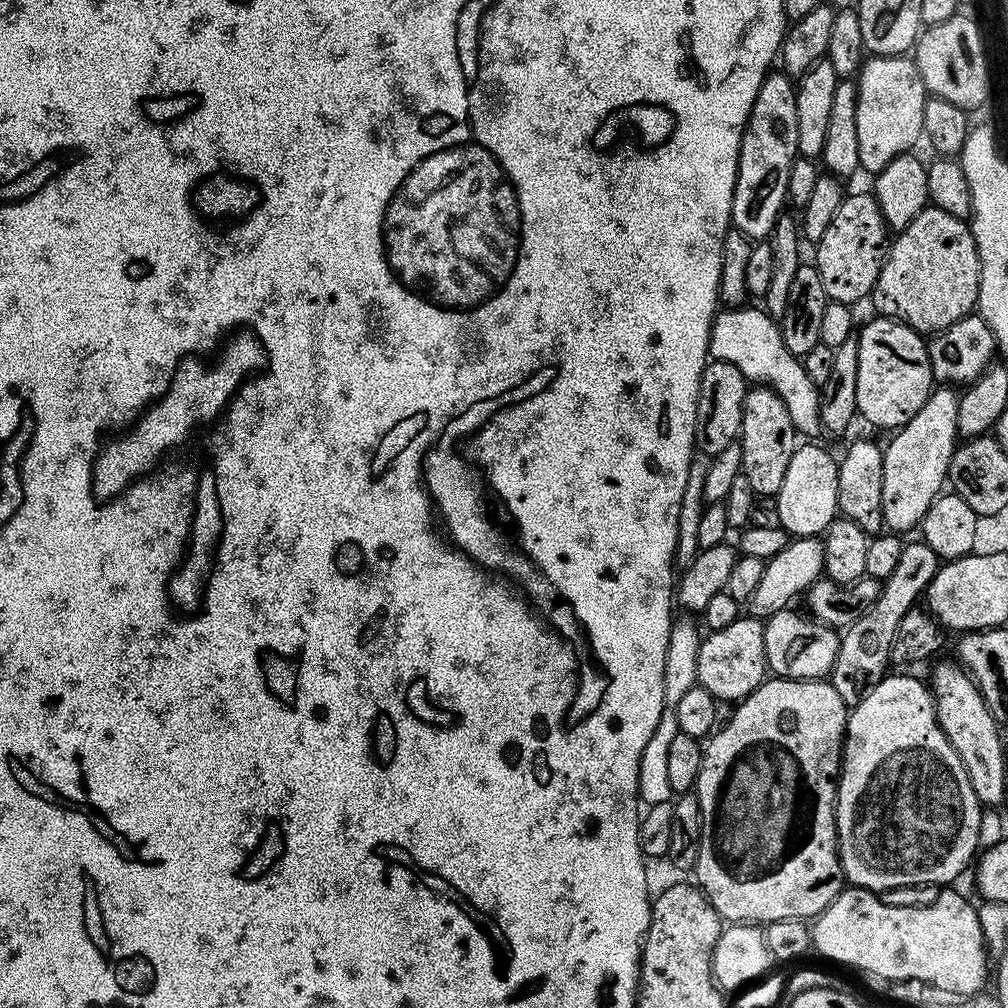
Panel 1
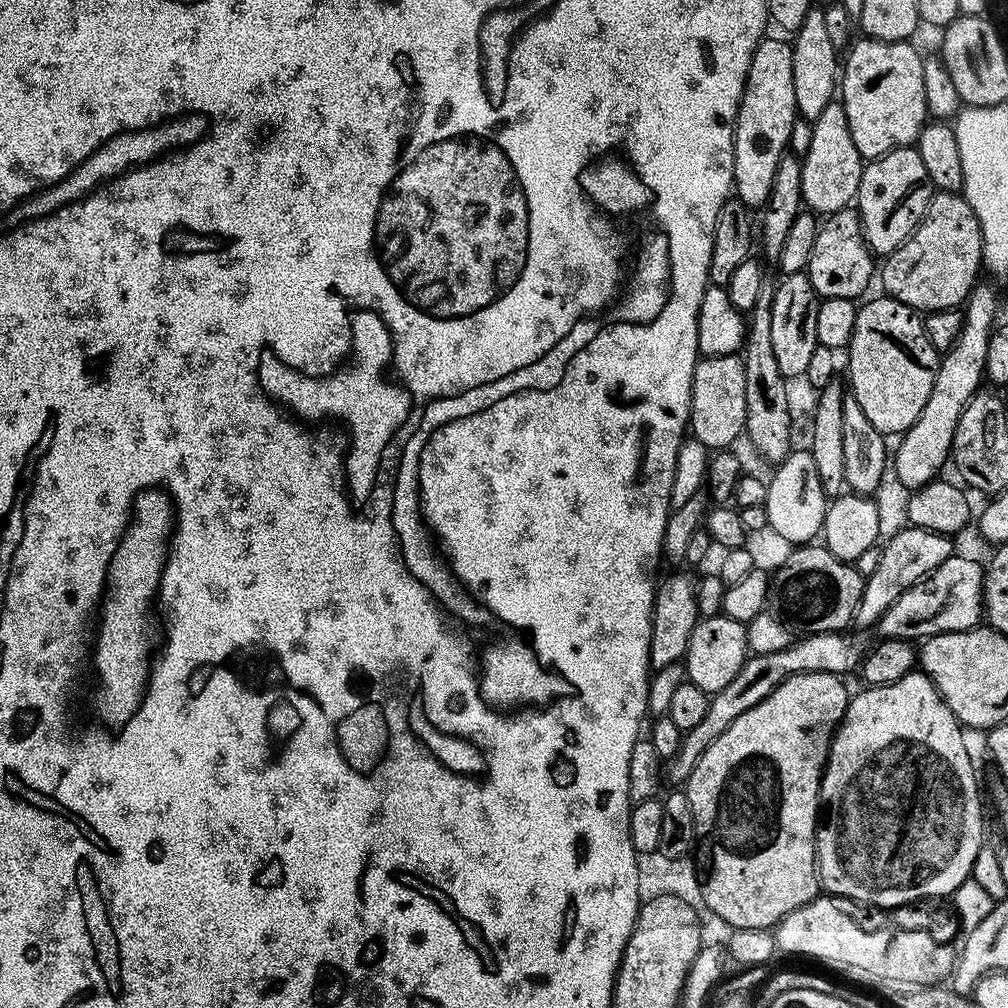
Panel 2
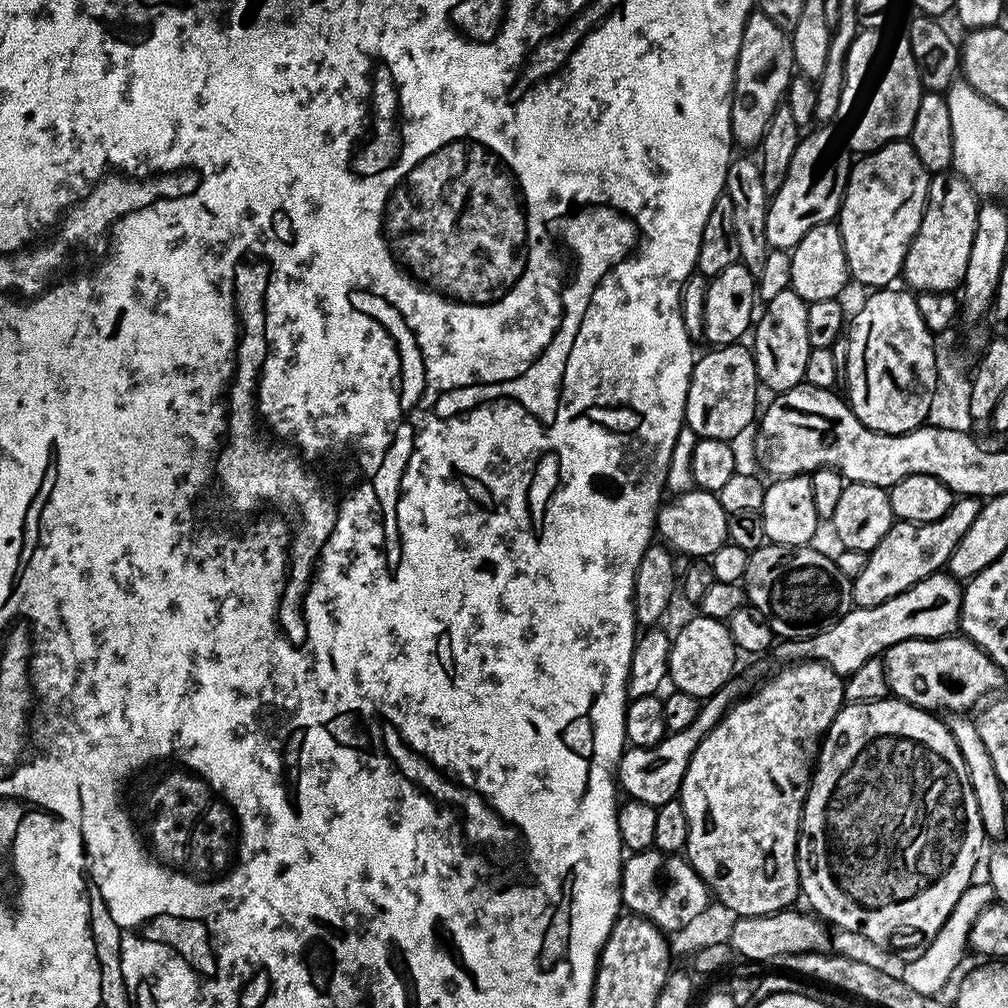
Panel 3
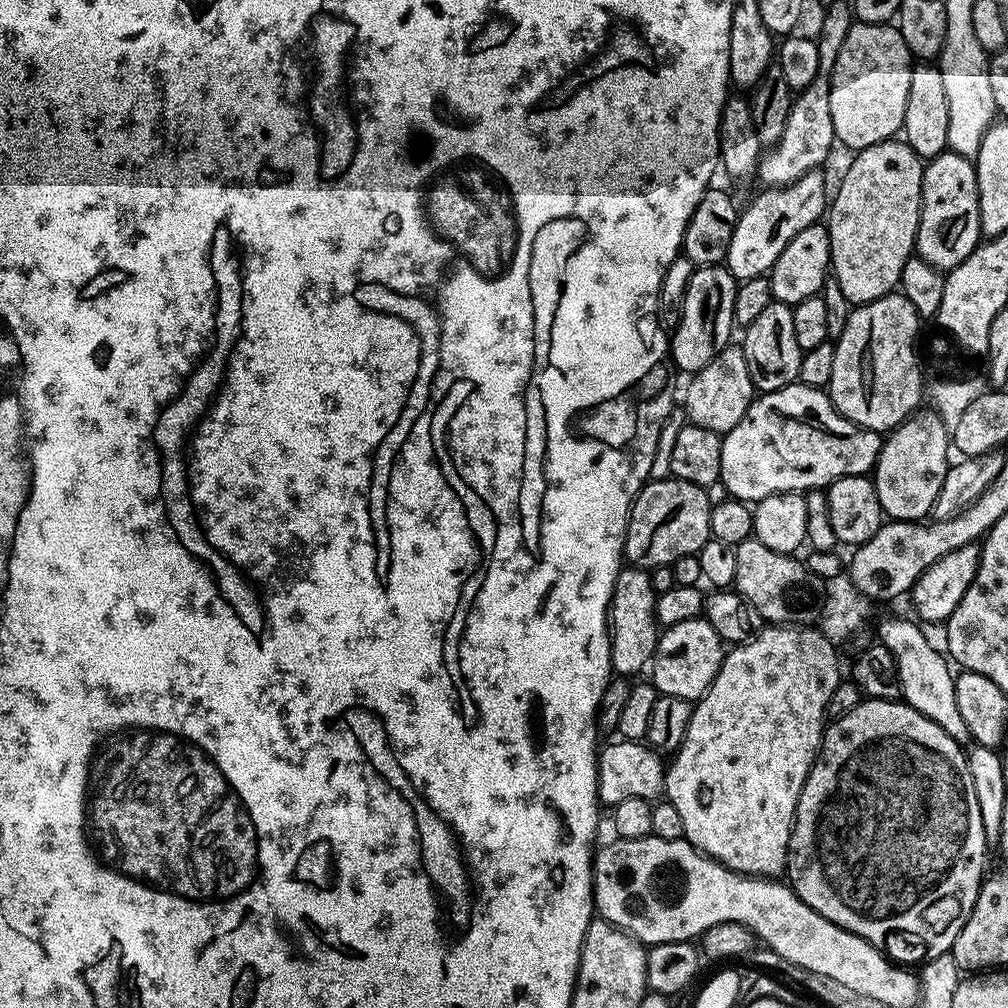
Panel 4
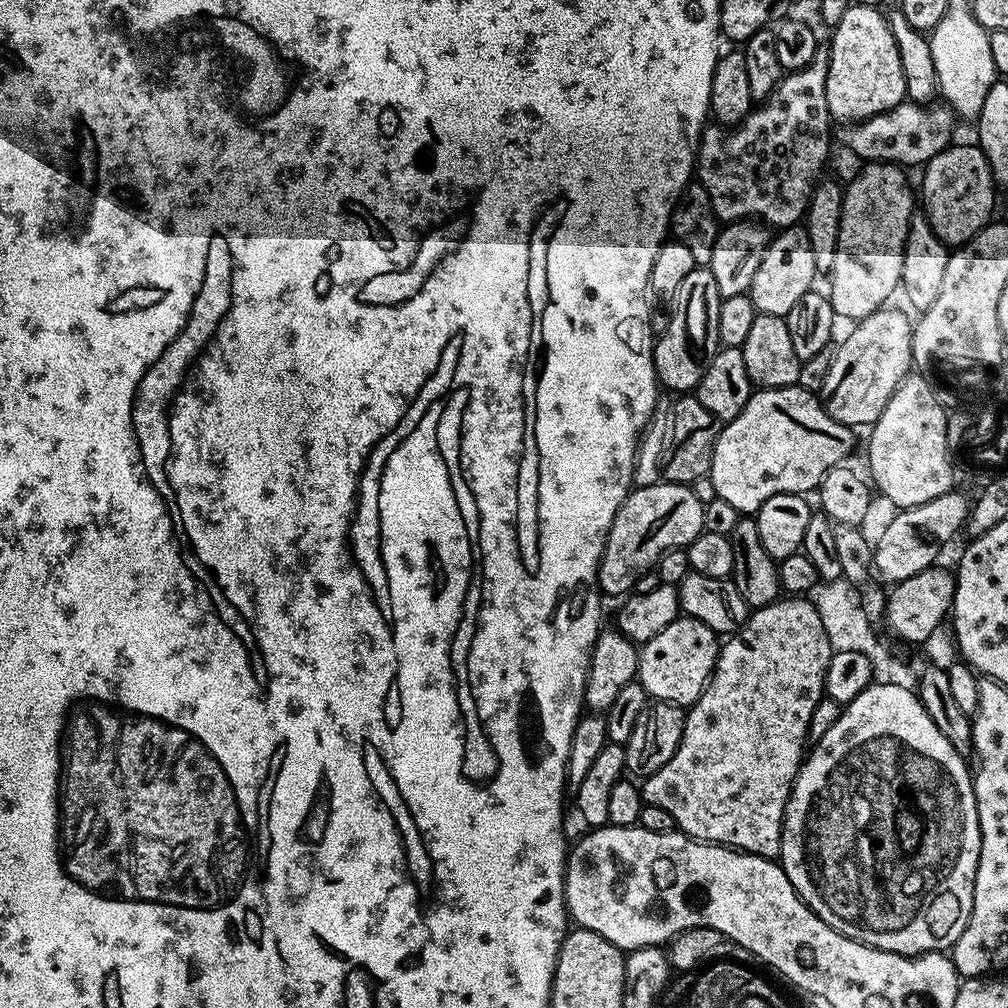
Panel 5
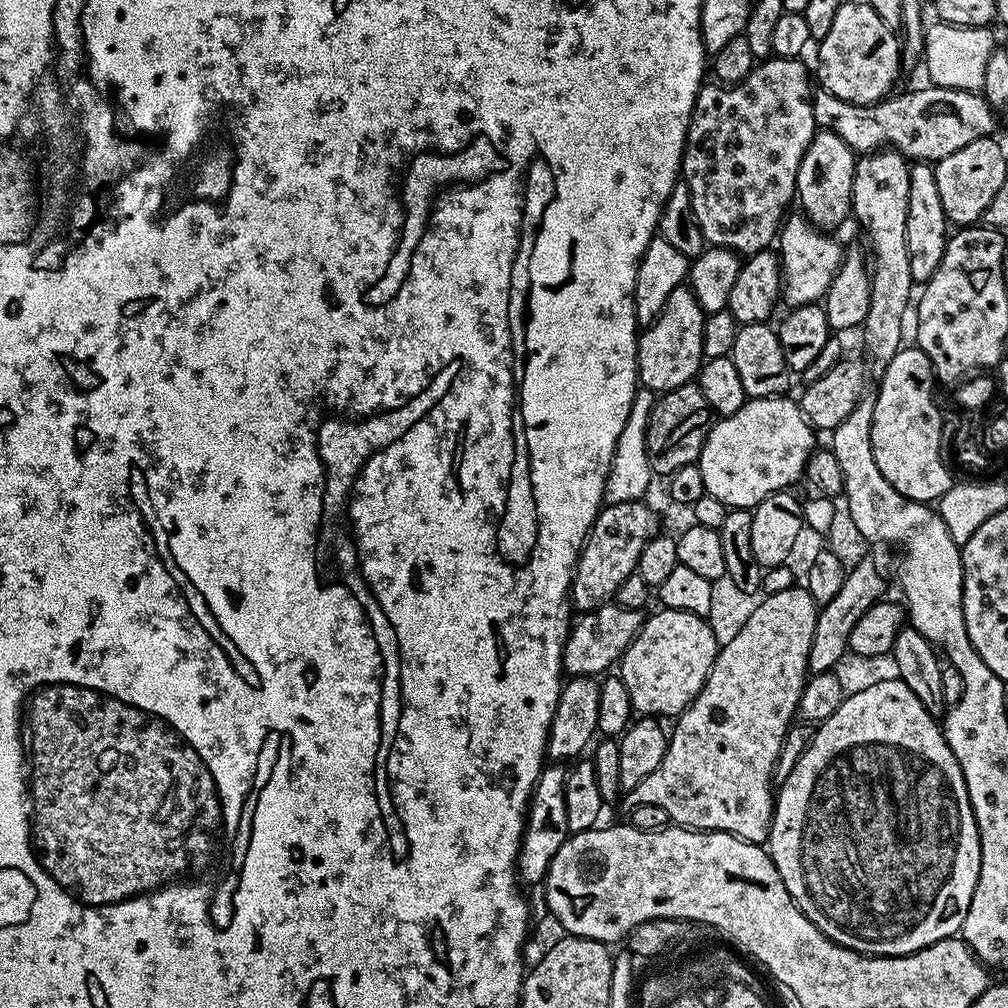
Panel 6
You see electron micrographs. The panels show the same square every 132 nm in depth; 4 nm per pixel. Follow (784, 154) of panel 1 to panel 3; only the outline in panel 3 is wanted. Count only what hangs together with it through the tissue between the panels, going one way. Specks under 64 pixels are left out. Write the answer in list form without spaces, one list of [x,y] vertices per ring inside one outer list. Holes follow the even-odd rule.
[[[754,10],[748,15],[746,26],[742,30],[742,46],[738,50],[738,62],[732,87],[732,139],[737,145],[755,149],[762,134],[766,134],[768,120],[772,111],[781,107],[788,90],[788,84],[794,77],[792,63],[792,42],[789,33],[783,32],[766,14]]]

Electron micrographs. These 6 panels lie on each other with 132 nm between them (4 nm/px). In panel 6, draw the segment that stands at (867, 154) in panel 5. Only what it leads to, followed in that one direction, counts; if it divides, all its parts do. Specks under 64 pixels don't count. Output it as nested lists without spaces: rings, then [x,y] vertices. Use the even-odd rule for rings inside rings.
[[[933,84],[926,86],[926,88],[918,88],[898,96],[887,97],[875,104],[850,103],[824,89],[815,89],[812,95],[815,124],[819,129],[838,134],[857,154],[867,154],[890,147],[911,161],[931,164],[949,157],[963,146],[976,141],[978,137],[989,136],[994,132],[994,115],[996,114],[981,93],[938,87]]]

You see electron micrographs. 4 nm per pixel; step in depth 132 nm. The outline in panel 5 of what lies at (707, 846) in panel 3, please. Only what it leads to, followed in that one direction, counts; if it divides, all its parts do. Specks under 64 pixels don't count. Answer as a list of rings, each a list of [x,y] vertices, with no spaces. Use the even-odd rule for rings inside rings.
[[[777,598],[772,603],[755,609],[749,615],[748,621],[744,623],[744,627],[739,632],[729,635],[725,640],[728,641],[725,644],[723,641],[719,649],[716,666],[712,670],[712,676],[708,679],[703,694],[687,709],[684,718],[684,733],[678,750],[674,750],[674,758],[670,758],[666,766],[662,766],[653,776],[643,781],[642,795],[645,804],[662,806],[662,810],[666,810],[670,818],[674,818],[676,828],[685,836],[691,836],[694,840],[709,844],[723,844],[726,848],[735,848],[755,856],[776,858],[780,854],[780,835],[784,829],[784,807],[788,805],[792,784],[796,780],[796,775],[800,773],[800,765],[806,756],[804,744],[806,745],[808,740],[810,714],[814,714],[814,706],[818,706],[818,702],[825,695],[824,675],[828,669],[828,663],[832,660],[833,650],[827,640],[826,630],[823,629],[818,611],[807,598]]]

